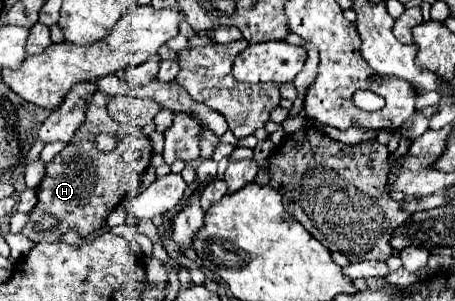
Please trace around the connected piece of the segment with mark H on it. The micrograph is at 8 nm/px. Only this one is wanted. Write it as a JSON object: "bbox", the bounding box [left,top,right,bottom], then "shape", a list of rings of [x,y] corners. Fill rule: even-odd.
{"bbox":[23,91,153,243],"shape":[[[95,91],[87,97],[85,121],[75,131],[69,145],[45,167],[45,179],[37,189],[37,205],[31,211],[31,223],[37,225],[43,221],[43,215],[51,215],[57,219],[57,225],[49,231],[37,231],[35,227],[23,227],[23,235],[27,235],[33,243],[41,241],[59,241],[61,233],[67,229],[77,229],[83,237],[101,227],[107,215],[127,197],[129,191],[139,189],[141,177],[149,167],[149,159],[153,155],[151,139],[143,135],[141,127],[123,125],[109,117],[107,103],[109,95],[103,91]],[[109,133],[119,137],[119,143],[113,151],[101,153],[95,145],[97,135]]]}

